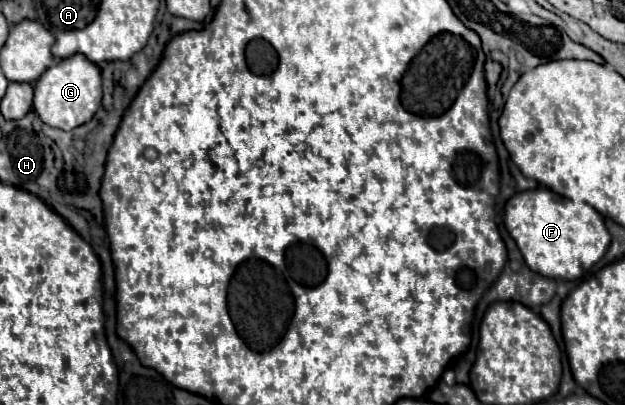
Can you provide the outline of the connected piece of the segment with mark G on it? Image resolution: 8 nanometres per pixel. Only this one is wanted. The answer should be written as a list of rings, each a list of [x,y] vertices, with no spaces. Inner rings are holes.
[[[75,53],[49,67],[35,83],[33,111],[51,127],[71,131],[95,115],[101,105],[101,71],[85,55]]]

